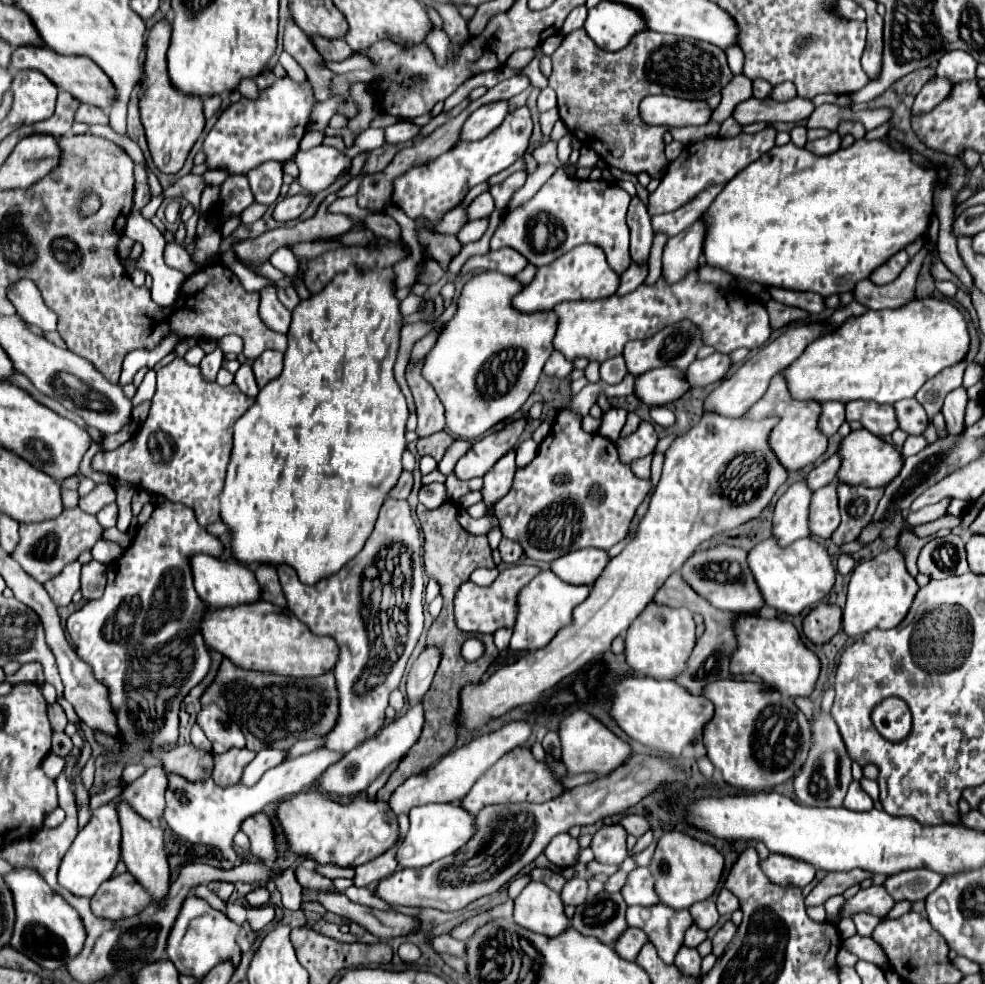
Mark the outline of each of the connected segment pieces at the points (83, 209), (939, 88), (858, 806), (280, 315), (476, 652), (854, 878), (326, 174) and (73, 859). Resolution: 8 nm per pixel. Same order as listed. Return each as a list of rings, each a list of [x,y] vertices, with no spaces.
[[[94,192],[84,194],[82,200],[80,200],[78,206],[76,206],[76,210],[78,210],[80,216],[90,216],[90,214],[94,214],[98,208],[100,208],[100,198],[98,198]]]
[[[932,78],[924,84],[924,88],[920,90],[920,94],[916,96],[916,102],[914,102],[914,108],[912,108],[912,114],[922,114],[922,112],[928,112],[932,110],[938,102],[942,102],[952,90],[952,82],[948,78]]]
[[[852,782],[850,784],[850,788],[848,788],[848,794],[846,794],[846,798],[844,798],[844,806],[848,808],[848,810],[858,810],[858,812],[862,812],[862,810],[872,810],[874,808],[874,804],[872,804],[872,798],[860,788],[860,782]]]
[[[268,286],[260,292],[260,318],[268,328],[280,334],[288,334],[292,312],[276,298],[276,286]]]
[[[468,638],[466,642],[464,642],[464,646],[462,646],[462,656],[464,656],[464,660],[468,660],[468,662],[474,662],[474,660],[478,660],[480,656],[484,654],[484,646],[482,646],[482,642],[478,640],[478,638]]]
[[[850,870],[850,872],[830,872],[826,878],[814,886],[814,890],[806,896],[806,906],[822,906],[828,898],[844,894],[850,886],[860,884],[862,880],[872,878],[866,870]]]
[[[316,146],[308,152],[298,152],[294,158],[300,168],[300,184],[306,192],[322,192],[342,174],[350,172],[352,158],[334,146]]]
[[[112,800],[108,806],[94,810],[90,822],[74,838],[72,846],[62,858],[58,870],[58,884],[74,896],[92,898],[94,892],[100,888],[100,884],[112,876],[118,858],[120,858],[120,824],[116,816],[116,800]]]

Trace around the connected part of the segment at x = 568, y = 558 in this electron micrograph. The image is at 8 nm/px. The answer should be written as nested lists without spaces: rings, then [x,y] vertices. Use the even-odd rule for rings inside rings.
[[[586,548],[586,550],[574,550],[570,554],[564,554],[562,558],[556,558],[550,564],[550,570],[564,582],[592,586],[594,580],[606,568],[606,564],[608,564],[608,554],[604,550]]]

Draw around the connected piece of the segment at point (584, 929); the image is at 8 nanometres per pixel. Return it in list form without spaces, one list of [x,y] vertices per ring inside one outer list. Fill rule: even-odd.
[[[602,890],[576,908],[570,924],[580,934],[596,936],[604,944],[614,944],[628,928],[626,902],[622,894],[610,894]]]

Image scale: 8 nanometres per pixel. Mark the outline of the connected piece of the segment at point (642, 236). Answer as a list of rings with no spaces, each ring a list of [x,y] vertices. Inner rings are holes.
[[[634,196],[630,202],[626,222],[630,228],[630,256],[634,262],[646,262],[650,256],[654,230],[650,224],[650,214],[638,196]]]

